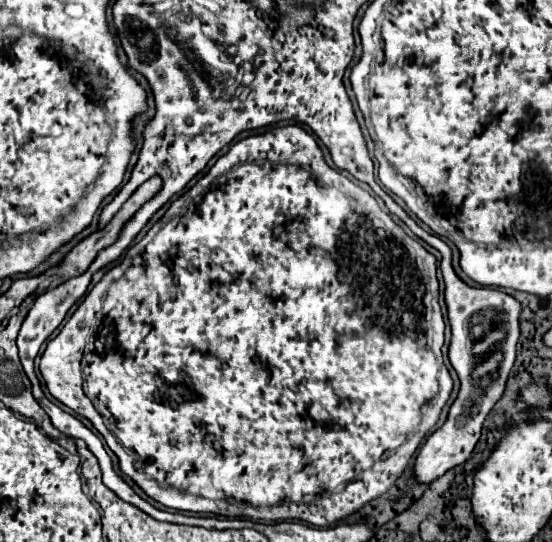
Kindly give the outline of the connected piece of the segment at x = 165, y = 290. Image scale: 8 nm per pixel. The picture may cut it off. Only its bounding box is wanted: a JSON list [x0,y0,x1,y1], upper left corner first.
[38,126,452,526]

